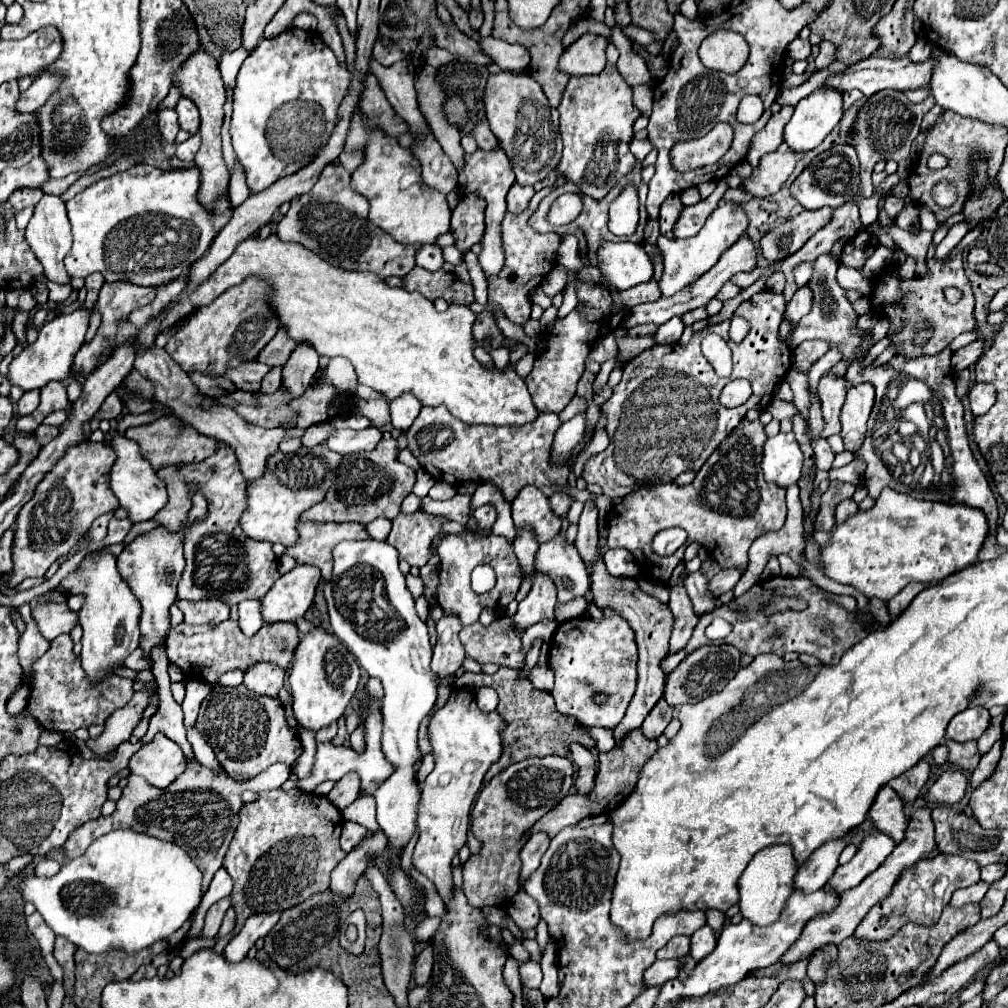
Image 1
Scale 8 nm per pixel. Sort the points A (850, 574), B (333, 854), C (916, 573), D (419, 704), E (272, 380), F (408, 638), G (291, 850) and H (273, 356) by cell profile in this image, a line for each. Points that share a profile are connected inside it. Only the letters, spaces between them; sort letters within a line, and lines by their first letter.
A C
B G
D F
E
H

